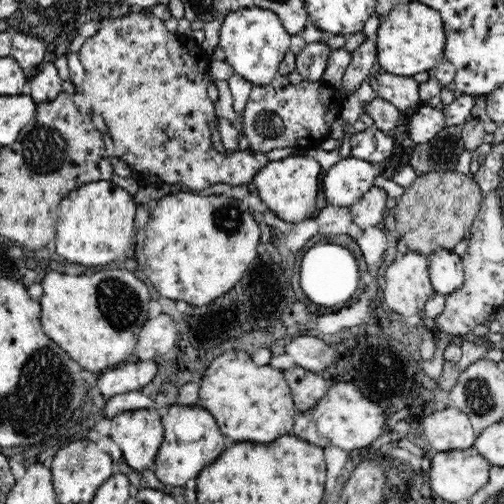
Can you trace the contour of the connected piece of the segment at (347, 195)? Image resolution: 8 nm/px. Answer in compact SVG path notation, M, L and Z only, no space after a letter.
M343 157L322 174L321 186L328 204L352 206L375 185L379 166L358 158Z

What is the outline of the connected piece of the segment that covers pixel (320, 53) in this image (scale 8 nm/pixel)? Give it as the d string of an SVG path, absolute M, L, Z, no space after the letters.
M325 42L307 44L303 51L295 57L295 71L302 75L304 82L321 81L330 52Z

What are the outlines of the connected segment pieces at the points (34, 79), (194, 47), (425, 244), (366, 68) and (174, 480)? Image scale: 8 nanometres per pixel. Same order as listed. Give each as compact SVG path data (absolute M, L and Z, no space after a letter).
M44 63L30 72L26 94L29 94L36 104L50 102L61 93L61 84L62 80L54 63Z
M151 10L102 18L96 33L84 40L78 55L86 77L77 92L88 97L93 112L100 114L108 124L116 154L132 166L132 177L136 181L141 178L146 179L146 184L183 184L189 190L199 192L218 182L246 185L270 162L266 154L250 148L228 156L214 149L211 138L217 118L207 91L212 79L210 58L196 40L170 32Z
M434 171L417 176L405 188L391 213L396 220L398 240L409 250L429 255L440 249L452 251L469 235L482 206L483 192L472 174Z
M366 38L351 53L351 60L342 80L342 88L347 94L353 93L361 82L371 76L374 66L378 65L376 43Z
M200 405L169 406L166 416L161 418L164 430L164 440L152 470L164 482L164 485L186 486L190 478L198 478L200 470L214 462L226 448L224 434L220 432L214 416L206 412Z

